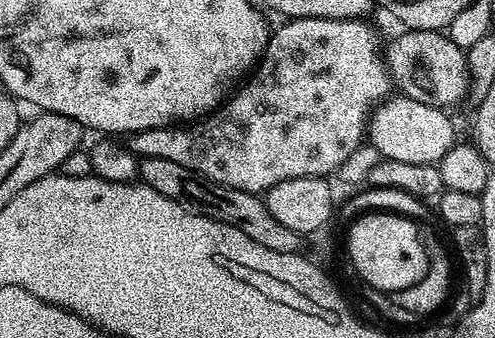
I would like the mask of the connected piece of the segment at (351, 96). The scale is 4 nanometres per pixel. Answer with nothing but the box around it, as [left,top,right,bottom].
[130,18,390,193]

